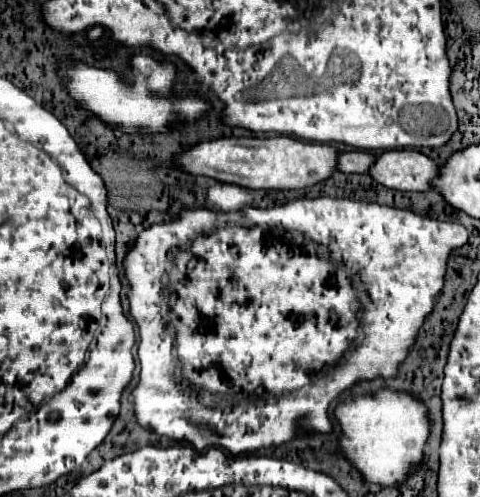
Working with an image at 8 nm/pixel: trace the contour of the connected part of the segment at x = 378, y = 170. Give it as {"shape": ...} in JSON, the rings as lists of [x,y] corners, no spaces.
{"shape":[[[416,149],[384,151],[370,175],[376,183],[398,191],[430,191],[440,173],[440,163]]]}

